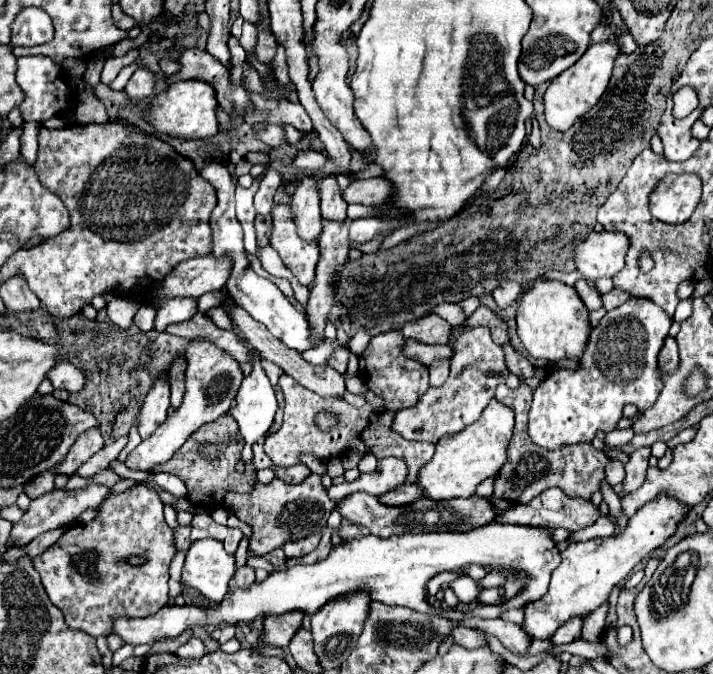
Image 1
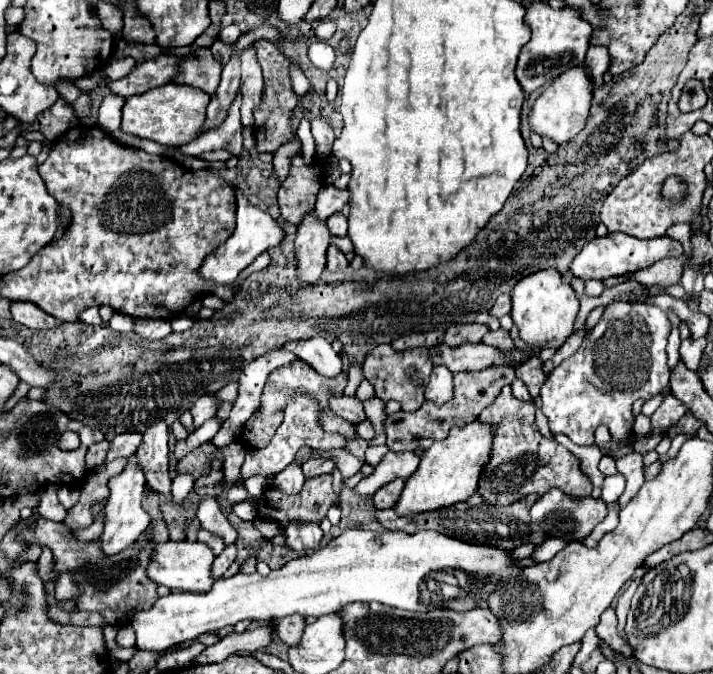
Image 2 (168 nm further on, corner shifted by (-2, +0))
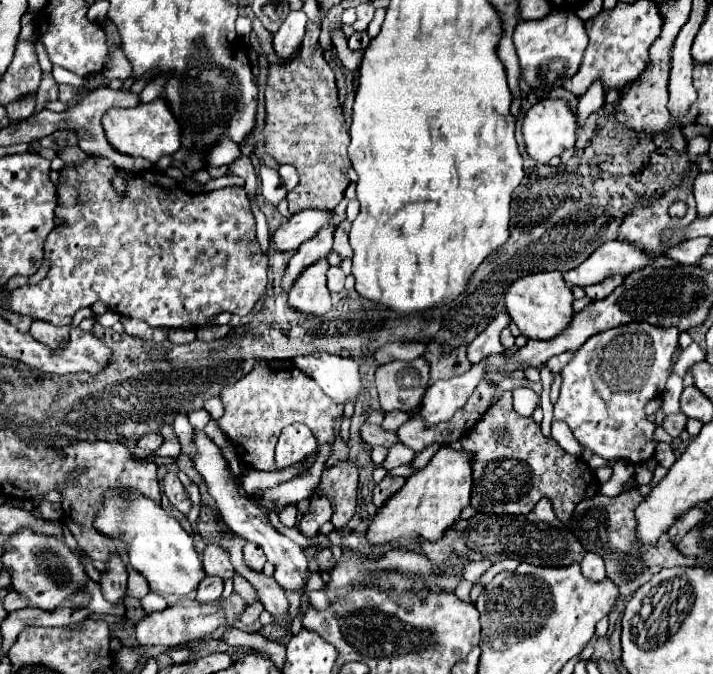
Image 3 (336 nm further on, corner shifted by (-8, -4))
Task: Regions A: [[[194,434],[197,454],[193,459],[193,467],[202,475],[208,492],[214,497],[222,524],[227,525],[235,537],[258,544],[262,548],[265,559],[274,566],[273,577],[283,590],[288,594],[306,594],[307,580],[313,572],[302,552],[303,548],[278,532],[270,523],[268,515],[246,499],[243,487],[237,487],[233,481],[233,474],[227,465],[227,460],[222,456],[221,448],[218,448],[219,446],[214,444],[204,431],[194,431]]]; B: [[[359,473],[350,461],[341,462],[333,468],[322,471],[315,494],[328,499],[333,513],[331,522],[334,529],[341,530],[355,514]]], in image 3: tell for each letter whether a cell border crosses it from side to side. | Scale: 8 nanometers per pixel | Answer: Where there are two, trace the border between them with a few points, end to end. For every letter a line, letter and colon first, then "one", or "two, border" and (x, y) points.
A: one
B: one

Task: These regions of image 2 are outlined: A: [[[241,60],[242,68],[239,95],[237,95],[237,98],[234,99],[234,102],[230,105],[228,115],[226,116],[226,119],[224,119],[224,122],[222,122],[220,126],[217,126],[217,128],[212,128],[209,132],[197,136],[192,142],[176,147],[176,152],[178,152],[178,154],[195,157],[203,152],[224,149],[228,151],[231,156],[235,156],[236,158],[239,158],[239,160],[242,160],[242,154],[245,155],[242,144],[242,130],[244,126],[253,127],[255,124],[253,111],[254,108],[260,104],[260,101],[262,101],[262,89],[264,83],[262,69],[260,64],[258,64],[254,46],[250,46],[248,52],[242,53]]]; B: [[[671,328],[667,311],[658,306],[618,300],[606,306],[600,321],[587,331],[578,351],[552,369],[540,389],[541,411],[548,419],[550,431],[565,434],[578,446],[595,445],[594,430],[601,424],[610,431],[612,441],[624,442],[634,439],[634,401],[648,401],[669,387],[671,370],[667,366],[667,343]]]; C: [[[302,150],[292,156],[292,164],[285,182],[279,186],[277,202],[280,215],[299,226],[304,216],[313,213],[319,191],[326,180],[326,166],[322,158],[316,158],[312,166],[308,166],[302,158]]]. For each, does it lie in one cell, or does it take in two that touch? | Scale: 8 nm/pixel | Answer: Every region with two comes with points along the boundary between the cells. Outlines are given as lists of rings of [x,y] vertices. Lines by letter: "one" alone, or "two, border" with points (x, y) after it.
A: two, border (240, 94), (240, 107), (238, 110), (239, 120), (243, 126)
B: one
C: one

